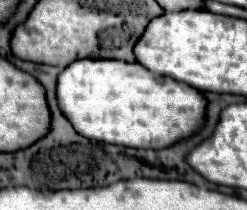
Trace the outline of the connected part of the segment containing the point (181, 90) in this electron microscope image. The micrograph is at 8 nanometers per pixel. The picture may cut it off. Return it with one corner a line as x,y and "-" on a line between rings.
75,60
61,72
57,96
79,134
143,150
163,150
197,134
205,124
207,112
203,92
173,78
153,74
139,62
123,60

